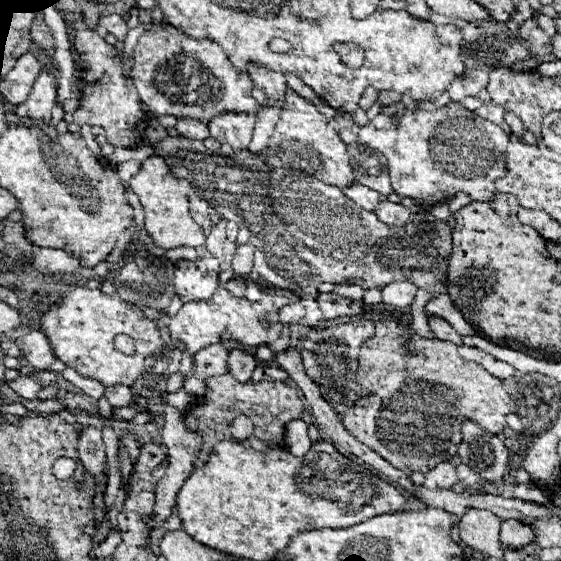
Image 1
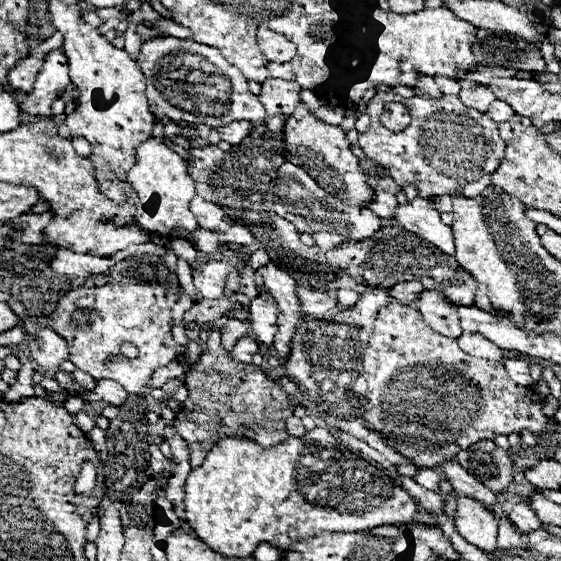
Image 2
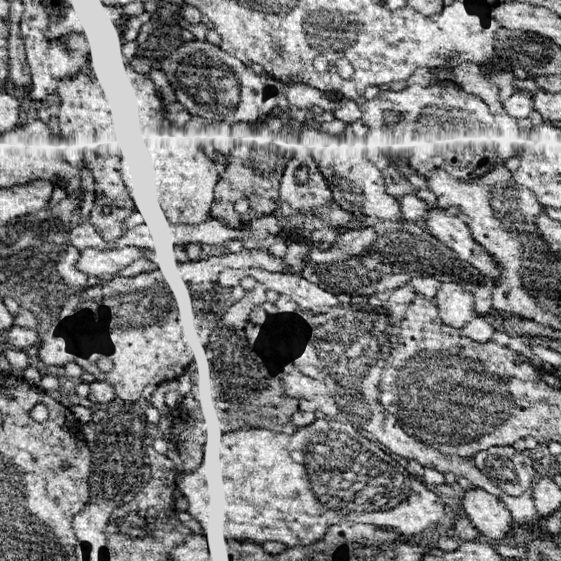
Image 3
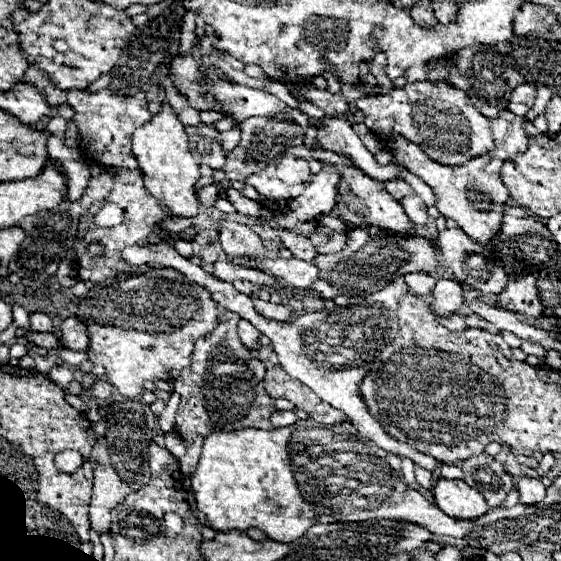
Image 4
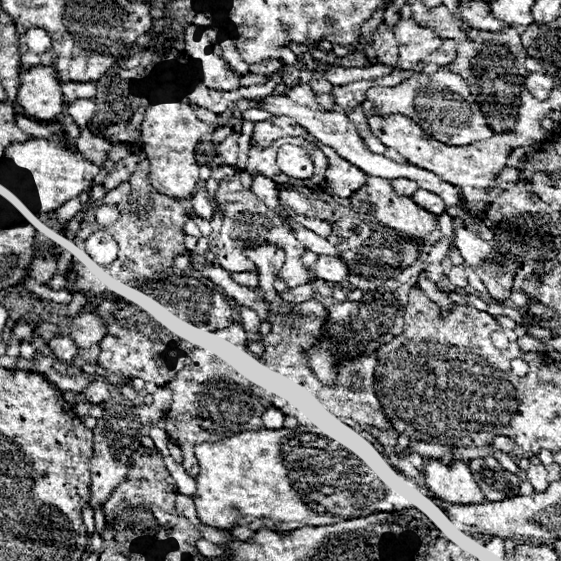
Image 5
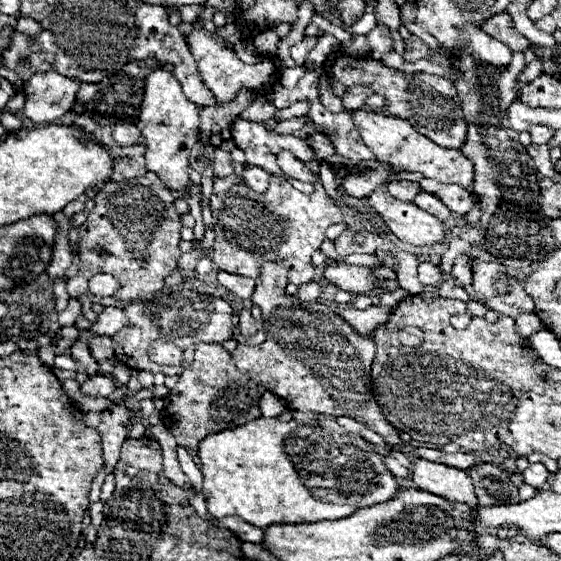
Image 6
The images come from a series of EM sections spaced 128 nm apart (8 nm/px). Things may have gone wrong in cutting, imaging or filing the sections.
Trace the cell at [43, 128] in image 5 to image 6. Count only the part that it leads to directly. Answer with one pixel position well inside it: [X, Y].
[11, 122]

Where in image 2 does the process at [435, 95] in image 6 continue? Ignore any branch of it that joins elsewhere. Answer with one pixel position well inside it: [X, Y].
[449, 145]

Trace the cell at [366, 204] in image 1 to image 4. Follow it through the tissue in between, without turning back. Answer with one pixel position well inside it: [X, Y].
[417, 210]

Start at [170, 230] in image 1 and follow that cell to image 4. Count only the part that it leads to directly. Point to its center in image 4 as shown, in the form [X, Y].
[162, 148]

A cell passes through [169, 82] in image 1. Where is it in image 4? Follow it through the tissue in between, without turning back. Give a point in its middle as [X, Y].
[208, 91]

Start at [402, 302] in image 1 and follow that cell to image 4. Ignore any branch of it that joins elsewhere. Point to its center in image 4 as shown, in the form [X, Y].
[422, 285]

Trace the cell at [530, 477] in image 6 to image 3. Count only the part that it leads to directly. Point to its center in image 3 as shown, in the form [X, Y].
[549, 496]

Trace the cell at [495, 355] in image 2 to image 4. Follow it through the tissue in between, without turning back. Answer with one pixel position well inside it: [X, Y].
[455, 323]

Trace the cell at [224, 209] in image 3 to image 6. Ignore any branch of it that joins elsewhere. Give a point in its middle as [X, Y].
[316, 362]

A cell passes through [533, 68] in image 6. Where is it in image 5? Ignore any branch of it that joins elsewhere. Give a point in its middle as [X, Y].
[471, 168]

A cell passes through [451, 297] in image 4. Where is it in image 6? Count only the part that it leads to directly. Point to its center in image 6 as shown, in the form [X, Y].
[462, 269]

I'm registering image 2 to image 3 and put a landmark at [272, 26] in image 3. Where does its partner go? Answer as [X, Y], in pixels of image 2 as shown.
[265, 29]

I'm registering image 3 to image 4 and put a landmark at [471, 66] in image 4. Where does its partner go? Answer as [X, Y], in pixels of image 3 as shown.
[476, 64]

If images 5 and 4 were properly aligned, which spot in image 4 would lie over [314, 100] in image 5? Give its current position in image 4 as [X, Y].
[312, 103]

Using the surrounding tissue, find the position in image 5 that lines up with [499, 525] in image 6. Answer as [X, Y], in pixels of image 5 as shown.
[502, 521]

